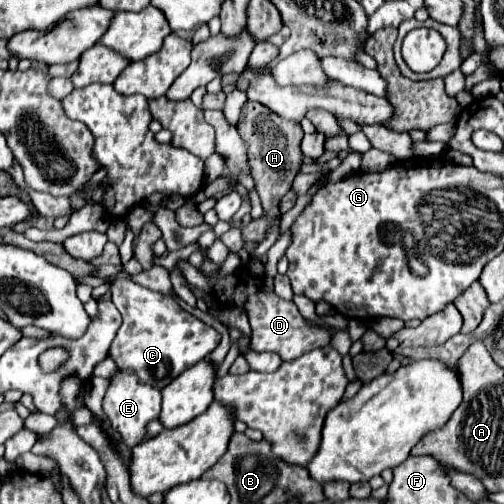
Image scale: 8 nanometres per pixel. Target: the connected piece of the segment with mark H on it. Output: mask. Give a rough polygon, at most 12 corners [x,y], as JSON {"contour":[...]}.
{"contour":[[246,102],[238,130],[266,212],[242,228],[260,242],[302,166],[302,128]]}

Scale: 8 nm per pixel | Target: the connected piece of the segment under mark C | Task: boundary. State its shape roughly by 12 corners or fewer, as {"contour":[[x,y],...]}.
{"contour":[[118,278],[120,370],[168,386],[220,334],[172,298]]}

